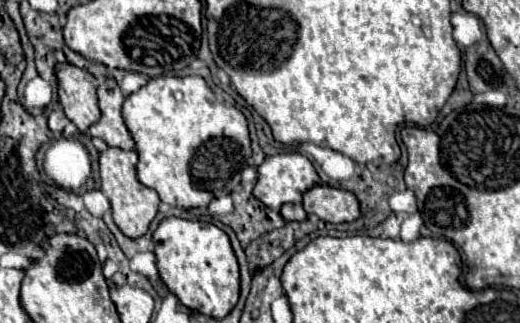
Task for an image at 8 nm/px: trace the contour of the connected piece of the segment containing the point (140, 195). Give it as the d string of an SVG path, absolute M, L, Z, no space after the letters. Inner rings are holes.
M108 147L108 149L100 151L100 181L102 181L100 189L112 205L114 223L118 225L118 229L126 237L132 237L132 239L142 237L148 231L148 225L156 217L158 205L160 205L158 193L154 189L144 187L138 181L136 161L138 161L136 151L124 151L124 149L118 149L118 147Z

